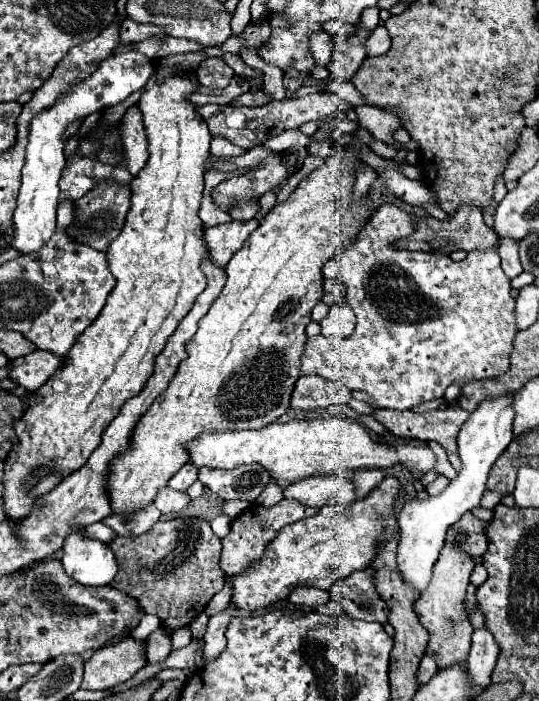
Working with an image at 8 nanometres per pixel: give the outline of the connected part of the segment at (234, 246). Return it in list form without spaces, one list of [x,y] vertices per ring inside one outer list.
[[[251,219],[247,223],[243,221],[231,221],[217,227],[205,229],[205,241],[211,253],[213,265],[225,269],[229,259],[243,247],[243,243],[249,239],[249,235],[259,227],[257,219]]]

